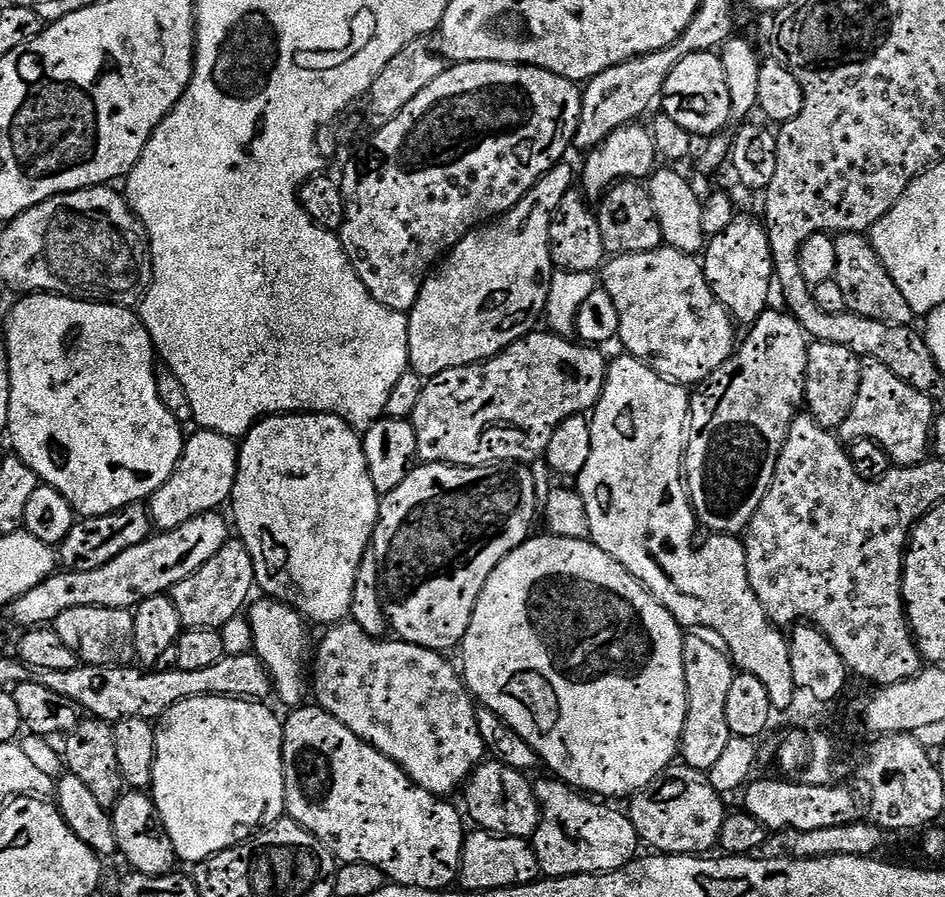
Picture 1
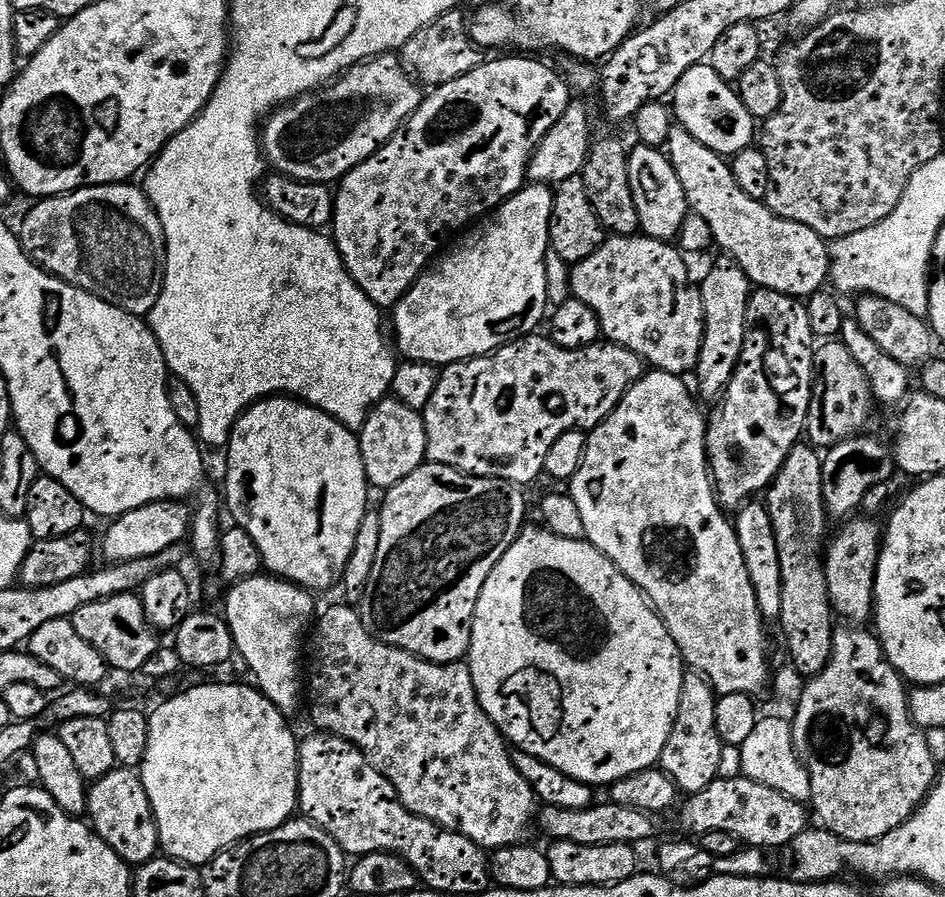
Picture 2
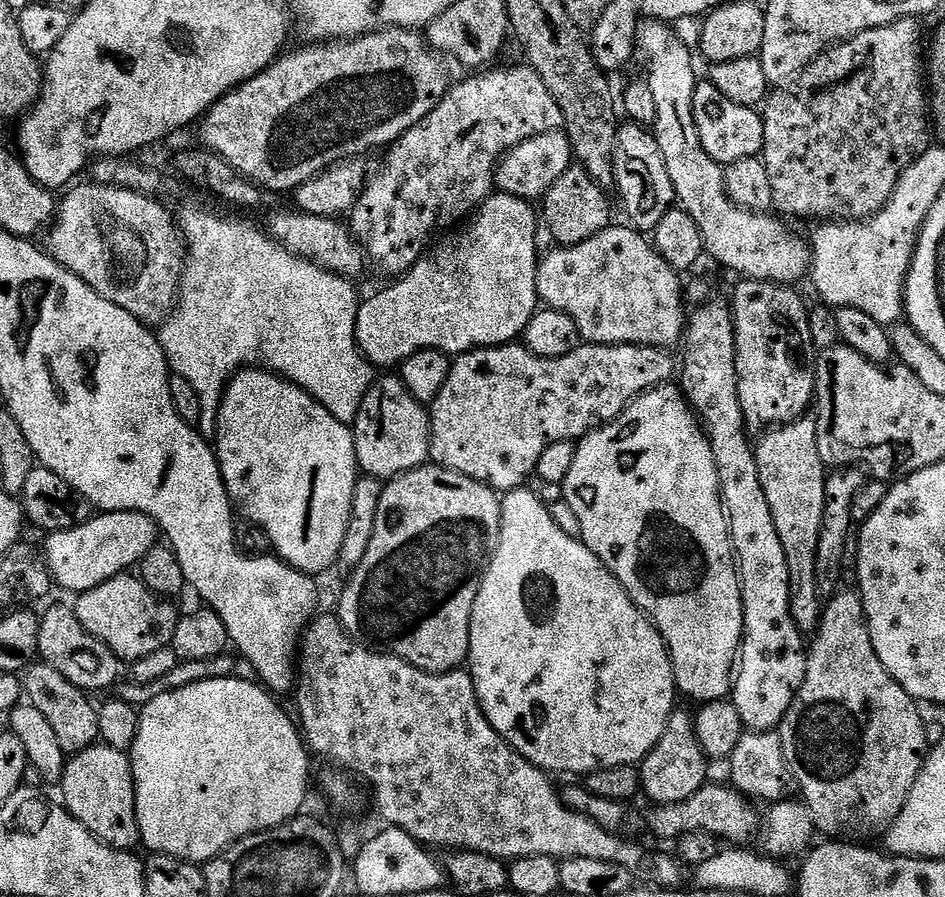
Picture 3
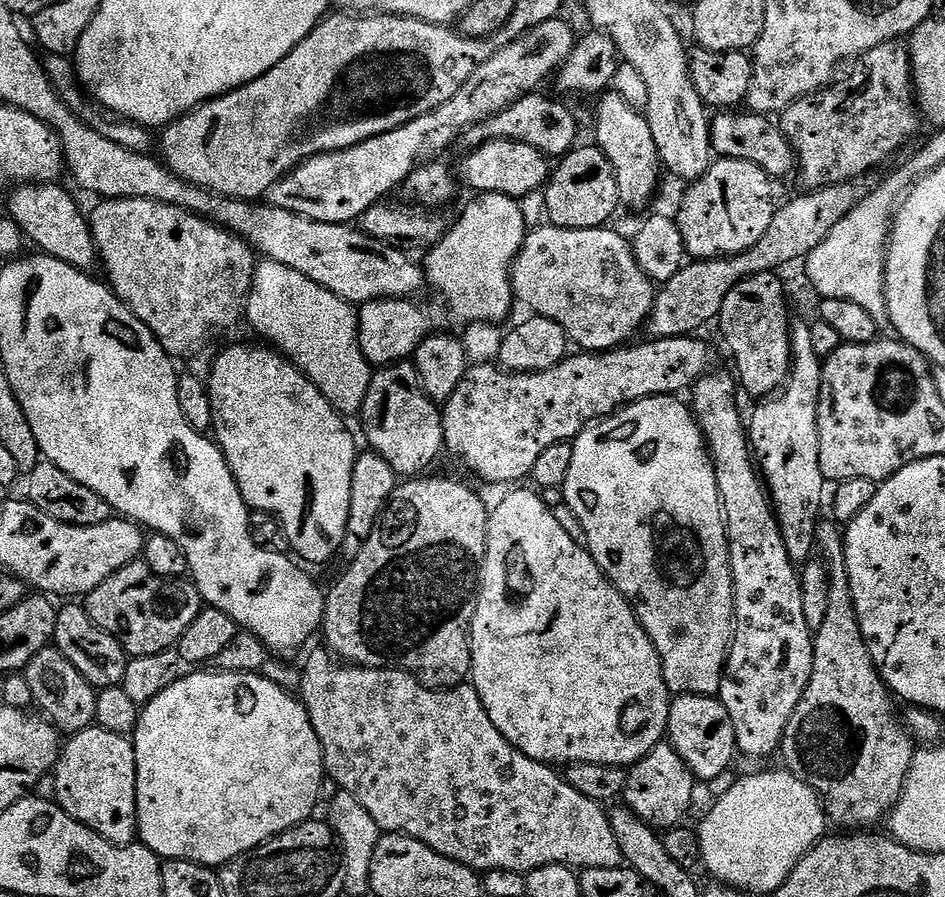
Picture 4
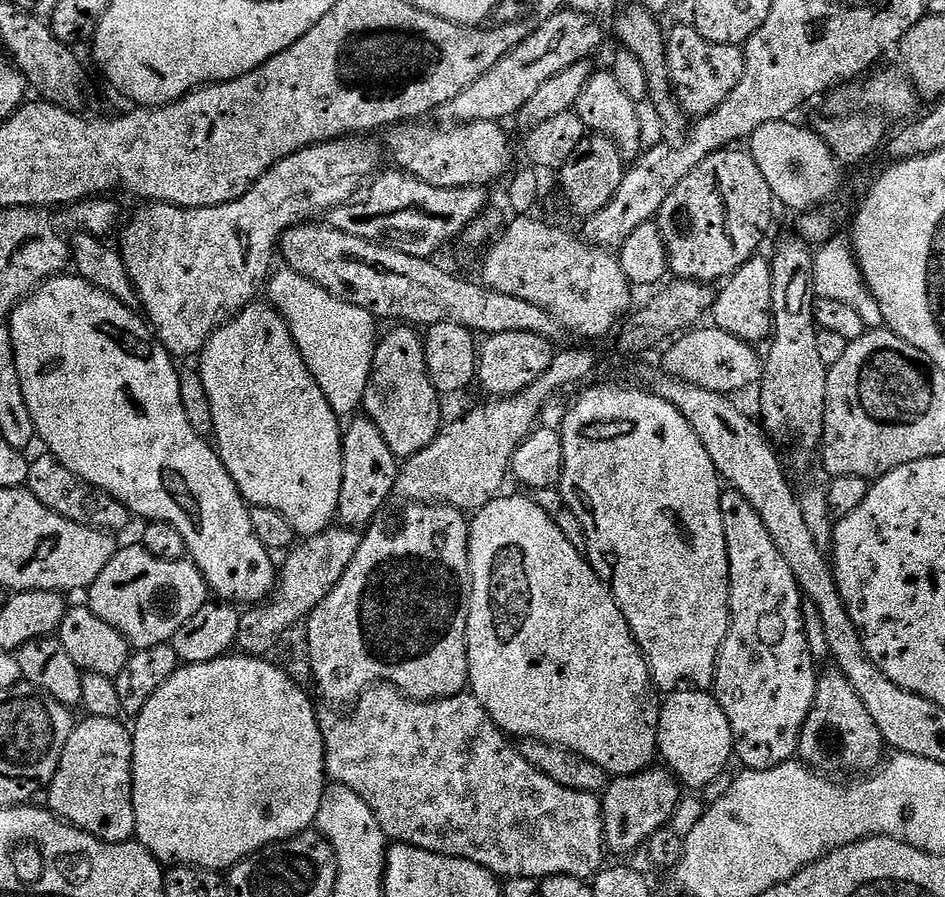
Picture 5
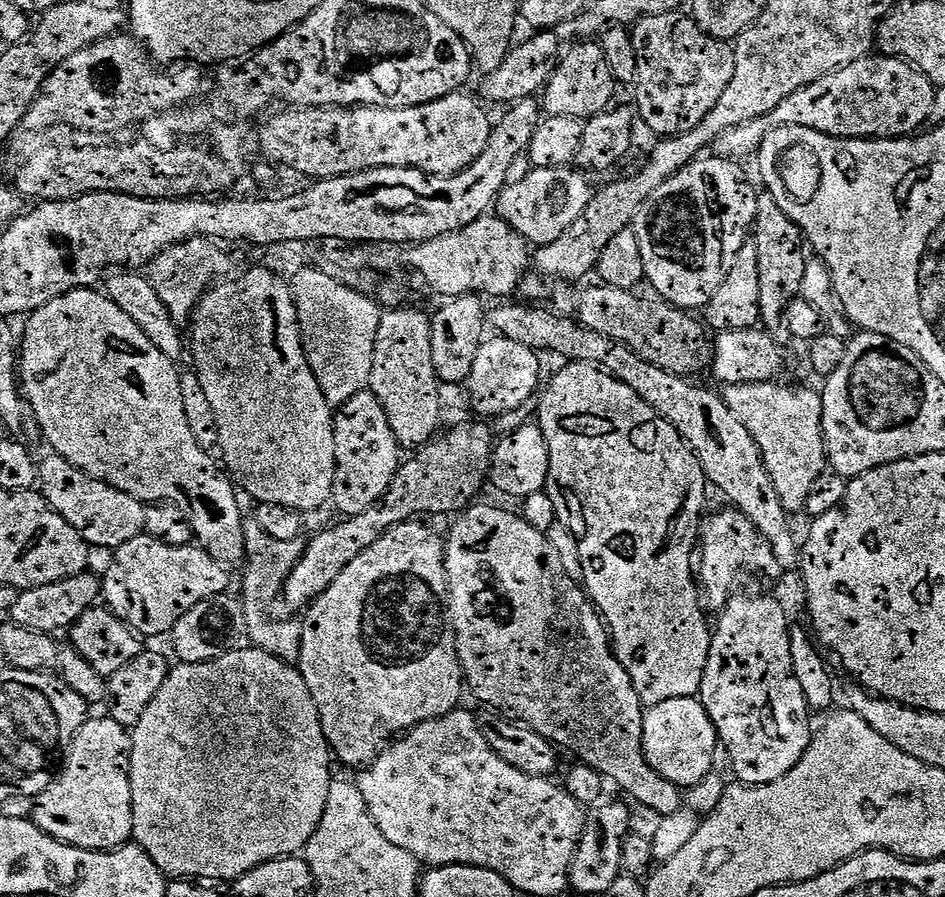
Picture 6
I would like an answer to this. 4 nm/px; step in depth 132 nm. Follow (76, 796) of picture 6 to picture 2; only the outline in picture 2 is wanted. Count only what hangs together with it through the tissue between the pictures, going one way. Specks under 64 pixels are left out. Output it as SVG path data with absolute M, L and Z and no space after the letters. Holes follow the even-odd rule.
M117 766L110 774L95 781L88 789L86 816L96 835L103 838L129 866L157 859L161 851L160 835L139 771Z

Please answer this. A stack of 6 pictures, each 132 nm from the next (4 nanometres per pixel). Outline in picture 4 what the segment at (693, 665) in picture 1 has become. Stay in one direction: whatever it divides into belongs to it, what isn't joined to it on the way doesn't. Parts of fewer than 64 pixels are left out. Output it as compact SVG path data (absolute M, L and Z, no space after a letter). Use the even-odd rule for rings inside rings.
M671 743L656 744L654 750L650 750L650 754L646 754L637 764L631 765L627 773L623 803L650 827L657 830L677 827L683 821L680 819L691 810L692 791L698 784Z

